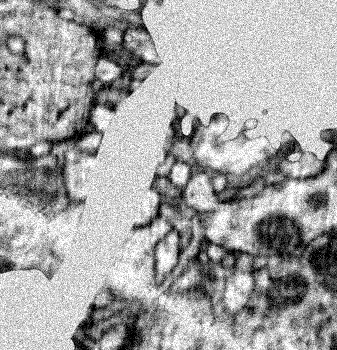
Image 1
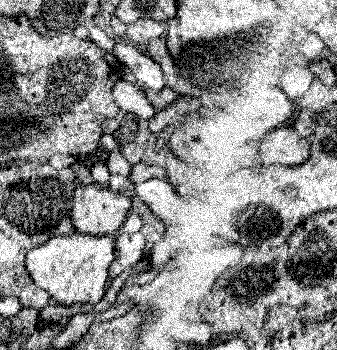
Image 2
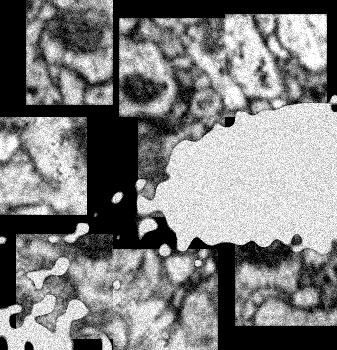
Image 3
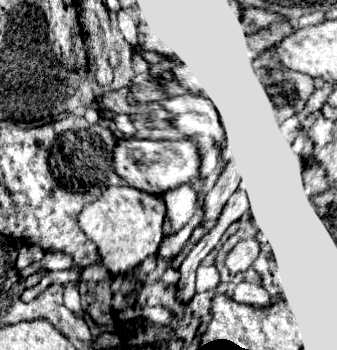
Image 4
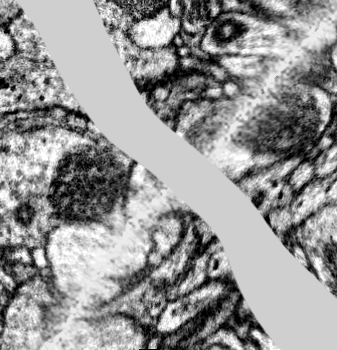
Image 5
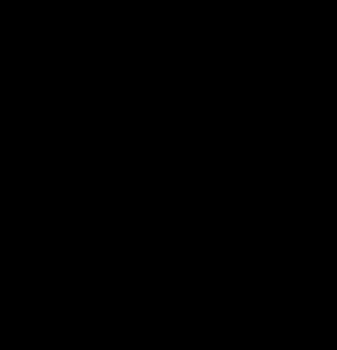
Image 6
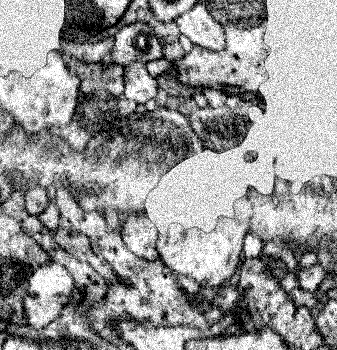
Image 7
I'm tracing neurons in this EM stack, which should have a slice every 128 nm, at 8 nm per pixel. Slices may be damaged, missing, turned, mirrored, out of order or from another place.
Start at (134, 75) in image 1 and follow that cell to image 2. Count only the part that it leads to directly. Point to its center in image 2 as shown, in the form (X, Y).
(159, 100)

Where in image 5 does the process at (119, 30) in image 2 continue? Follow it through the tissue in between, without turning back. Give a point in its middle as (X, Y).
(160, 30)

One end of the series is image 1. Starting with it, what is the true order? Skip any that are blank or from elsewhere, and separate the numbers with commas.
1, 2, 4, 3, 7, 5

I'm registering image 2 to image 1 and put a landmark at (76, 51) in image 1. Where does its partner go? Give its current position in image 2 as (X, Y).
(81, 73)

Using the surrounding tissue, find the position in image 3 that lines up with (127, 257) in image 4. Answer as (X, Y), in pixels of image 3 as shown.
(310, 46)

